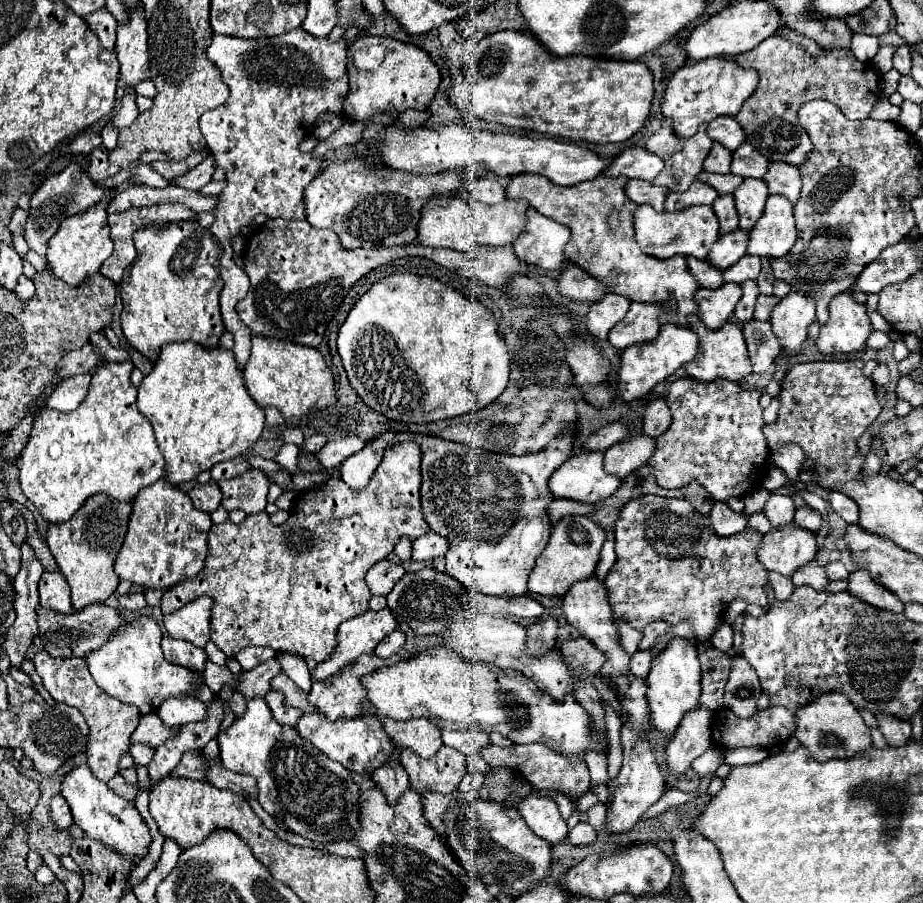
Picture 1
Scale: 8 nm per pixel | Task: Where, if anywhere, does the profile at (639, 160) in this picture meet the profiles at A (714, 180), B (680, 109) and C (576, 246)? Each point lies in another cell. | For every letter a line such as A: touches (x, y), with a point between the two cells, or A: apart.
A: apart
B: apart
C: touches (614, 177)

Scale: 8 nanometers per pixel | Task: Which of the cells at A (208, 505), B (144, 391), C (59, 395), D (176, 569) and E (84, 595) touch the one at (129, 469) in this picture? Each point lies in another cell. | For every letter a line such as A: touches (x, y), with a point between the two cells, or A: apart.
A: apart
B: touches (153, 432)
C: touches (78, 404)
D: touches (147, 486)
E: touches (85, 501)

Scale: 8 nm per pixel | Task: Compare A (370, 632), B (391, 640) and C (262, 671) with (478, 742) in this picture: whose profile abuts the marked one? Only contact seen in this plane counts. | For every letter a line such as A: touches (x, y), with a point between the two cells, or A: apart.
A: apart
B: apart
C: apart

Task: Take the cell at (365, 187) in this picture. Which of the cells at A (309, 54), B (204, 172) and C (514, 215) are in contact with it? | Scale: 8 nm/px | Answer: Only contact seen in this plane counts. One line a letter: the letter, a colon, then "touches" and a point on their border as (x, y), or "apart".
A: touches (303, 194)
B: apart
C: touches (420, 216)

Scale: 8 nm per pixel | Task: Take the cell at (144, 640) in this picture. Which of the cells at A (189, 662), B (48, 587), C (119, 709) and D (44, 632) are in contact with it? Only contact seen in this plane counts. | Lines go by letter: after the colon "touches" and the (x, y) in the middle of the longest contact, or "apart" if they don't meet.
A: touches (173, 663)
B: apart
C: touches (105, 693)
D: touches (104, 640)

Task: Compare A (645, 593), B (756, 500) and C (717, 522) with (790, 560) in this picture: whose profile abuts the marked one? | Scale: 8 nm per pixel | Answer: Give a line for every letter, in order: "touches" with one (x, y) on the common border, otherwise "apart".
A: touches (757, 557)
B: apart
C: apart

